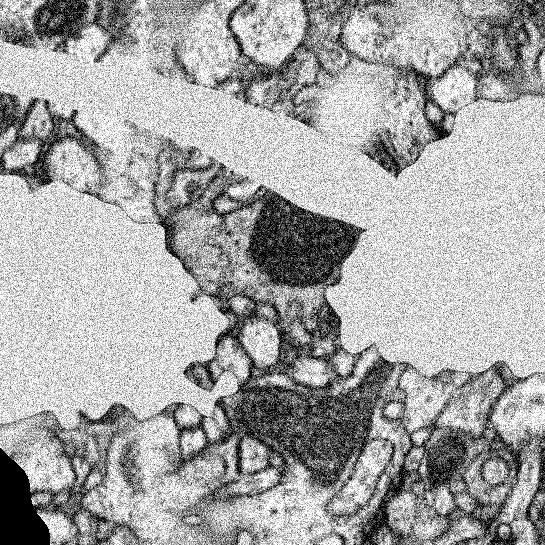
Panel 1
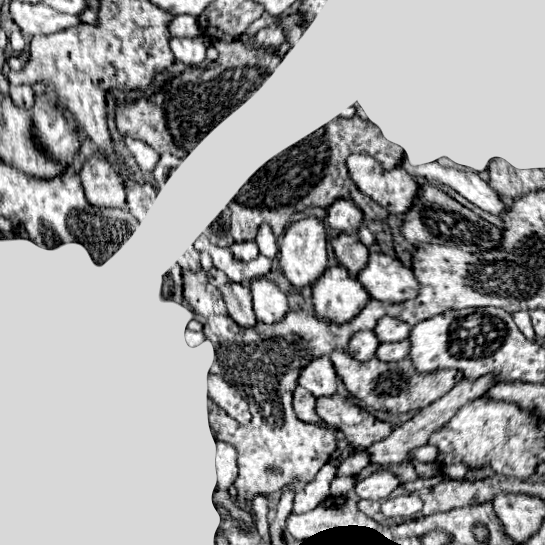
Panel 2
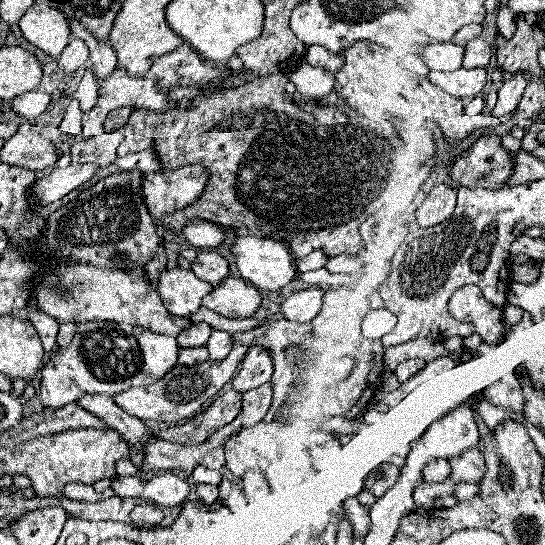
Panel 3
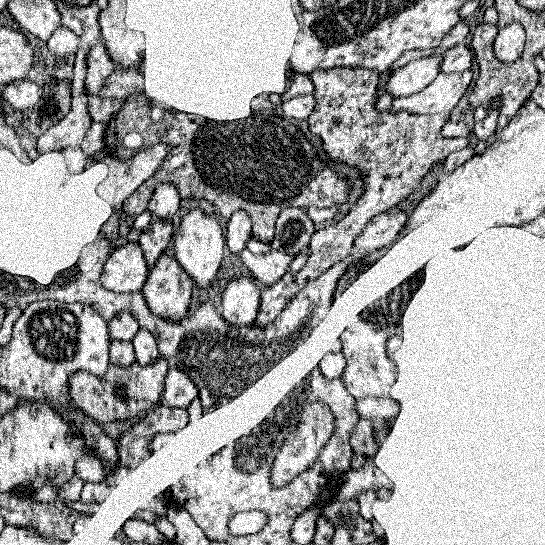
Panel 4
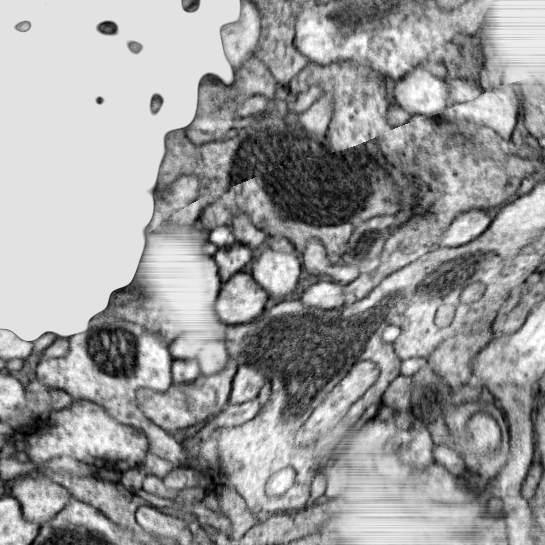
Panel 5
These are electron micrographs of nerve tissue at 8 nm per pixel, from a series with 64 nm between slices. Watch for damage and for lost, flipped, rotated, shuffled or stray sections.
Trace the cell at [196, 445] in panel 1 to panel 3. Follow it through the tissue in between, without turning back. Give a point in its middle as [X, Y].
[189, 357]

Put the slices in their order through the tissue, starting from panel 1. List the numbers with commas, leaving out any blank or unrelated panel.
1, 5, 4, 2, 3

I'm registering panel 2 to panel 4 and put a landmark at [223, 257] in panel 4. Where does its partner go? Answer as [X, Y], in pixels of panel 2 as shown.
[279, 266]

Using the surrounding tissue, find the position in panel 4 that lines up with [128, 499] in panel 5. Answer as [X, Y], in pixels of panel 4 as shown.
[65, 513]

